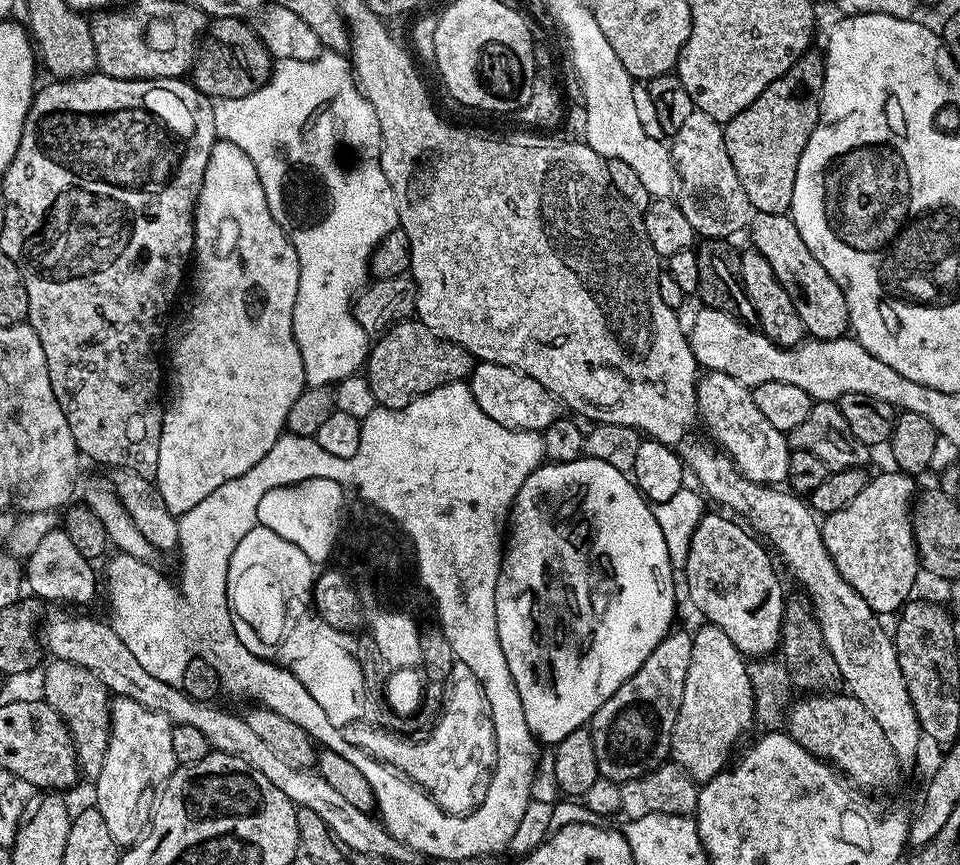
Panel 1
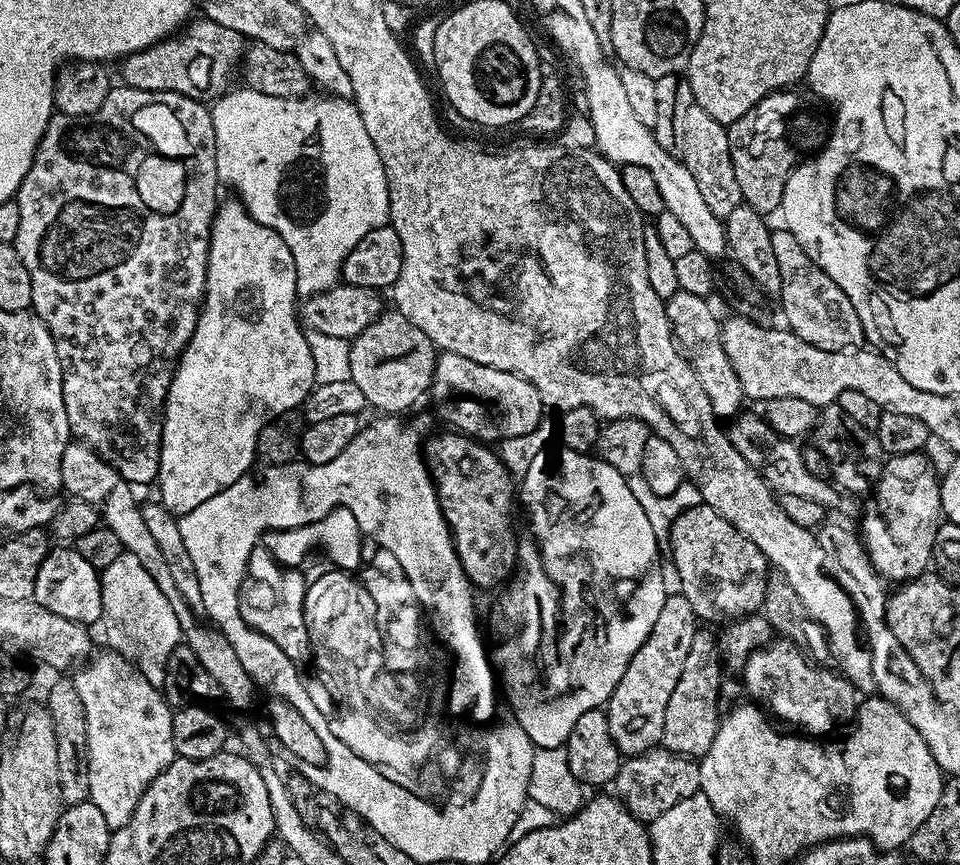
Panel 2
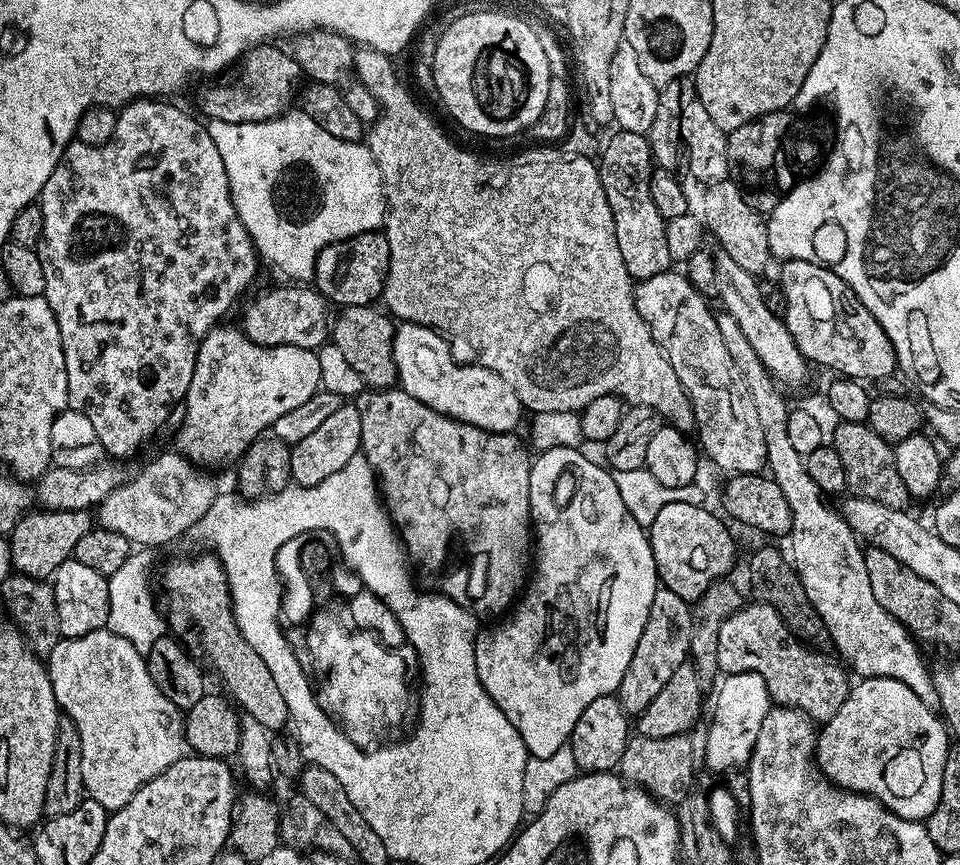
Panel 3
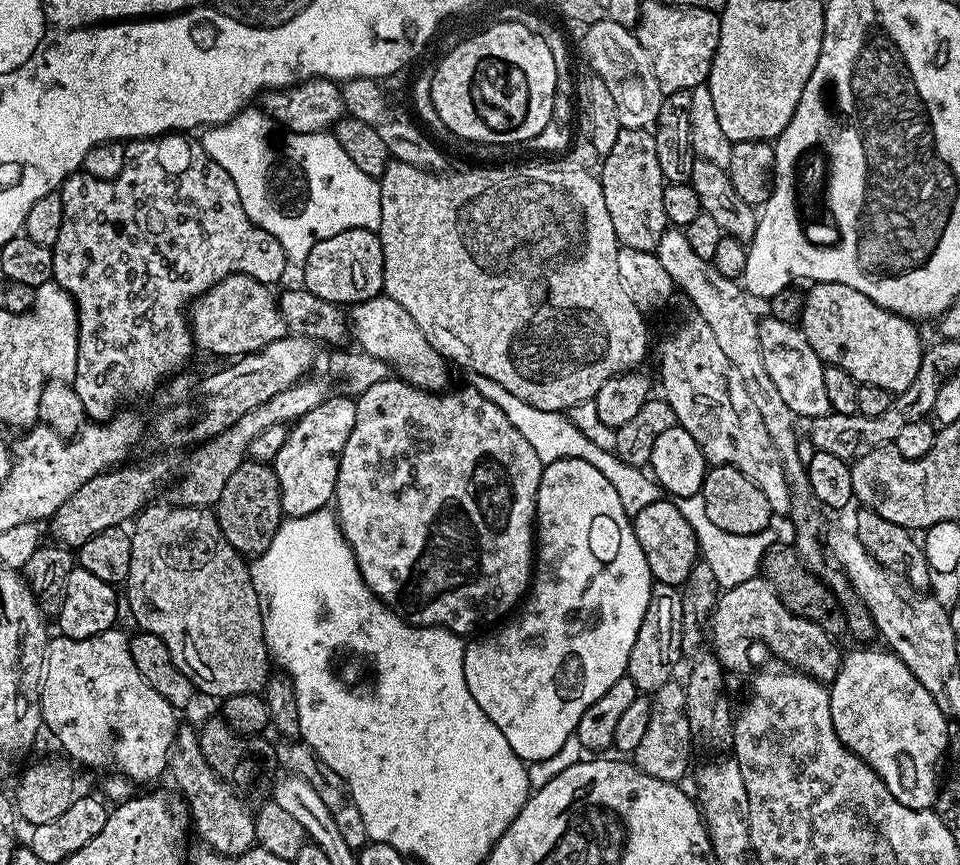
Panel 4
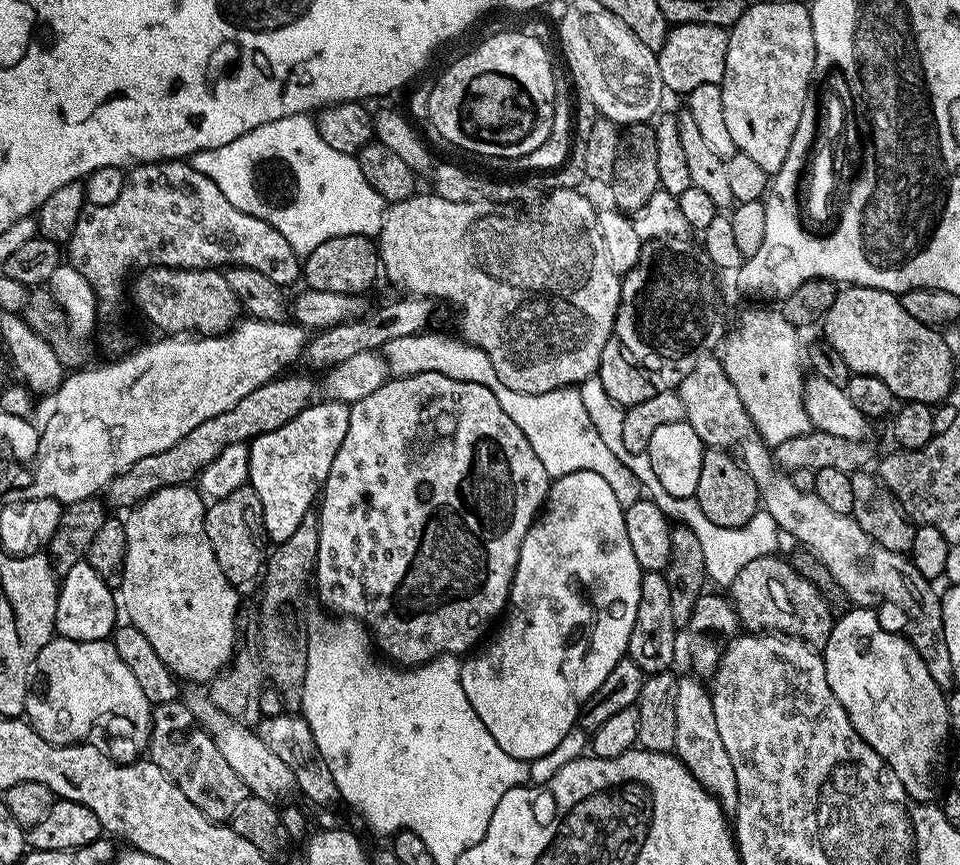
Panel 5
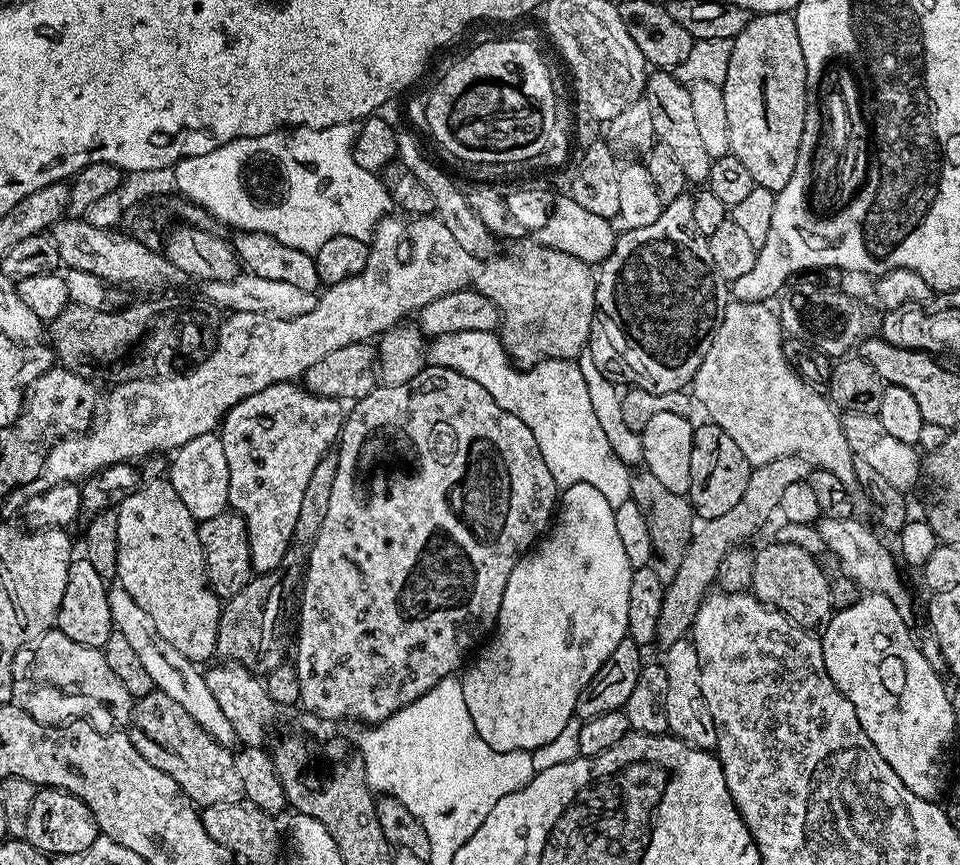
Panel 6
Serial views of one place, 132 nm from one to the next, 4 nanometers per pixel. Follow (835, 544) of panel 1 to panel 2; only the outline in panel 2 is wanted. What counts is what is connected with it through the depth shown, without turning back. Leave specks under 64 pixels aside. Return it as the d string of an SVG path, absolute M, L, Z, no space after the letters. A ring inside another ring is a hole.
M915 452L914 454L898 454L897 456L888 456L884 461L884 468L880 472L880 480L876 483L874 489L874 497L876 496L876 512L872 512L858 527L858 535L864 545L864 551L868 554L868 561L872 564L872 569L876 571L877 575L884 582L889 580L896 580L895 582L903 582L913 580L919 576L925 575L929 571L930 565L933 563L932 551L936 549L936 536L940 533L940 526L942 523L942 513L944 507L942 506L942 498L940 497L940 481L942 479L941 473L936 473L936 468L927 460L927 455L924 452Z

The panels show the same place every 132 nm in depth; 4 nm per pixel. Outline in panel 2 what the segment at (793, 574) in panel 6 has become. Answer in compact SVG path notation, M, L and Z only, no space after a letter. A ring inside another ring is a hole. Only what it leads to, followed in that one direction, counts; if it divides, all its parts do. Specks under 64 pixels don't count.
M776 638L750 654L744 663L742 675L749 694L757 696L752 698L759 701L777 721L780 719L784 724L793 724L796 727L793 729L804 734L832 734L839 724L847 720L849 723L855 717L858 690L839 671L831 672L828 668L820 667L824 666L809 662L793 641Z

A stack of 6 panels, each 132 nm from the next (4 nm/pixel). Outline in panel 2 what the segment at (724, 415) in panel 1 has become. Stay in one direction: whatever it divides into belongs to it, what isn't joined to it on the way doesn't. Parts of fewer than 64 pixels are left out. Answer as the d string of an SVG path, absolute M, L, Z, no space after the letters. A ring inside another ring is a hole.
M745 411L737 415L731 421L732 428L727 429L730 442L754 470L760 472L760 476L769 484L772 491L777 494L794 494L798 498L810 498L810 502L818 502L825 510L832 510L840 504L842 492L835 483L818 478L806 470L806 462L802 462L802 451L795 439L780 436L768 425L765 417ZM745 415L745 416L744 416ZM833 484L833 485L832 485Z

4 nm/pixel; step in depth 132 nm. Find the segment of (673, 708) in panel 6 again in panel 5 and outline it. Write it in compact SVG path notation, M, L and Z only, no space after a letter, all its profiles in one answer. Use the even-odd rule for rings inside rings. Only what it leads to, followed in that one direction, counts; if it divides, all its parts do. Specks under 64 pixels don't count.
M686 674L684 677L681 675L676 682L674 714L674 755L683 762L686 770L690 770L690 774L694 774L696 781L720 803L725 813L735 813L738 806L738 778L734 778L734 765L730 763L730 754L726 754L726 745L718 734L718 722L714 719L709 685L692 674Z

